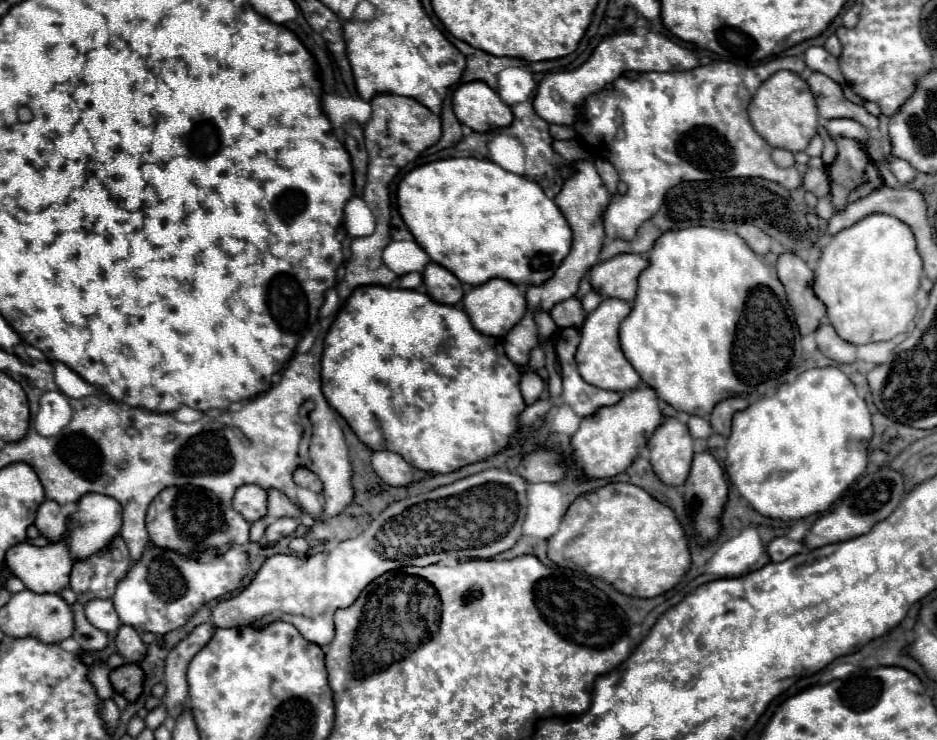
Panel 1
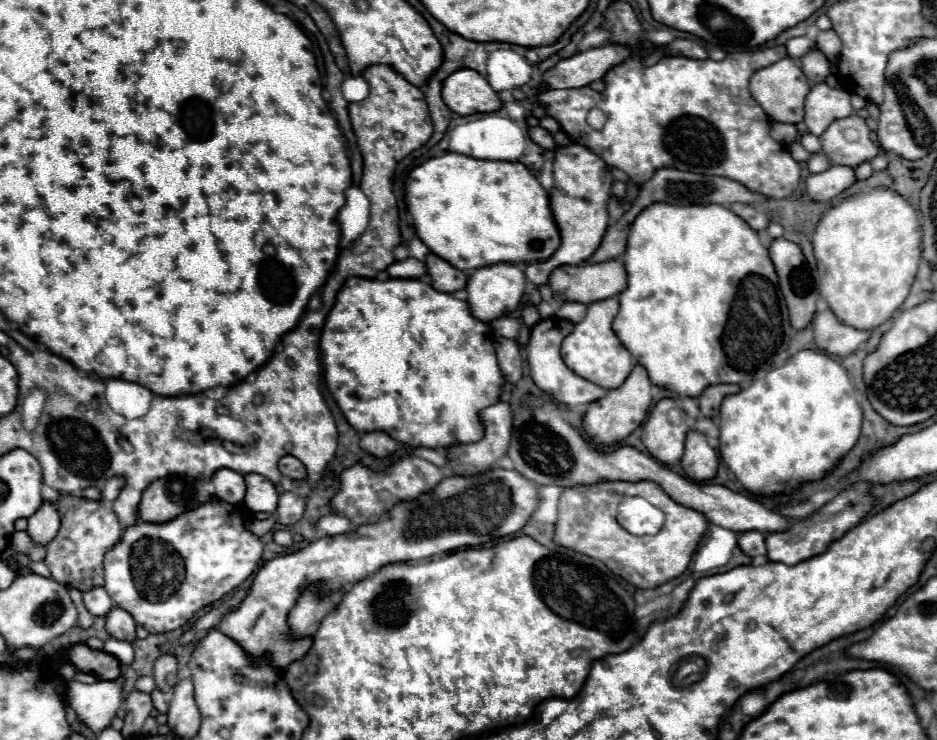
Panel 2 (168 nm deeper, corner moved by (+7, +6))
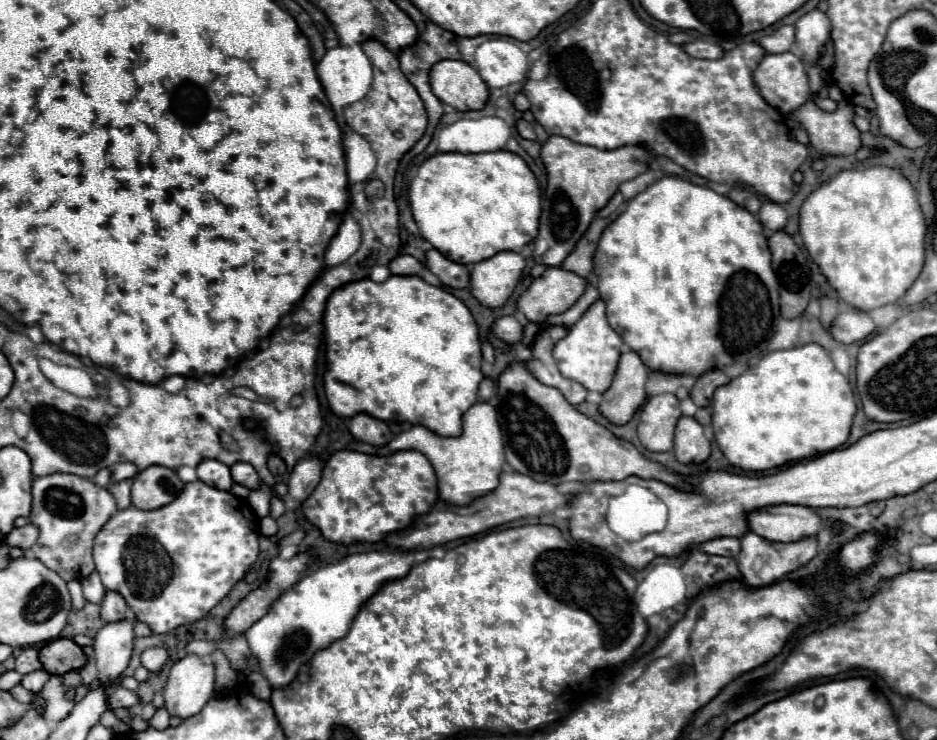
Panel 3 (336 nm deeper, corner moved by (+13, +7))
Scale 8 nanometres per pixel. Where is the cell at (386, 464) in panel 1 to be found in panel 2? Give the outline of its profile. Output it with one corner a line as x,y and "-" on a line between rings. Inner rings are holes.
364,432
360,438
360,446
374,456
390,456
396,450
396,440
386,432

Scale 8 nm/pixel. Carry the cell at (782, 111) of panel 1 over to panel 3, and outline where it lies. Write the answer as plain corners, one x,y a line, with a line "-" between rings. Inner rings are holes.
790,51
766,55
752,79
764,101
782,115
796,111
810,99
804,61

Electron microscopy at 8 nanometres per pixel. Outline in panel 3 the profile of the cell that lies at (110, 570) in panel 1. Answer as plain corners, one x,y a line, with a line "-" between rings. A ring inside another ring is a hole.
54,473
32,481
32,513
30,521
38,525
40,537
32,545
32,555
48,569
56,571
64,581
82,581
94,571
92,545
104,523
116,513
114,497
94,485
90,479
74,477
68,473

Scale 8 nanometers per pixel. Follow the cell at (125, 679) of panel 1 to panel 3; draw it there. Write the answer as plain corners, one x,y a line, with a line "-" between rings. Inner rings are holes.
54,639
40,647
38,651
42,669
52,675
64,675
70,671
78,671
86,665
86,655
80,645
72,639

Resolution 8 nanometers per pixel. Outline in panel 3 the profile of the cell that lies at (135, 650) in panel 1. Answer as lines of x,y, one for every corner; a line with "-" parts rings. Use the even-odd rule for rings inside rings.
108,591
104,601
102,601
102,611
100,611
100,619
104,623
114,623
114,621
122,621
128,617
128,605
124,601
124,597
120,593

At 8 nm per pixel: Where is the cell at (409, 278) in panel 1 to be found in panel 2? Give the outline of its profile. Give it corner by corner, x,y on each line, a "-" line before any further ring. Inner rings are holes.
406,258
388,266
386,272
390,274
390,278
420,278
422,274
426,274
426,266
416,258

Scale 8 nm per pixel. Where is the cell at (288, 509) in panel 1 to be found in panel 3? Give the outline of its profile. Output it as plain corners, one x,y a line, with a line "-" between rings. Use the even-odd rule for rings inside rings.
236,463
230,467
232,471
232,479
248,489
260,489
260,477
256,473
256,469
248,463

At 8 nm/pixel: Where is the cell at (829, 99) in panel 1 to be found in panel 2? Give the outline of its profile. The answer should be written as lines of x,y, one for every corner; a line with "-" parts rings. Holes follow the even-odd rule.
818,48
810,50
808,54
804,54
800,58
800,66
802,66
804,74
808,76
810,84
824,82
826,76
830,76
830,62
828,62
828,58

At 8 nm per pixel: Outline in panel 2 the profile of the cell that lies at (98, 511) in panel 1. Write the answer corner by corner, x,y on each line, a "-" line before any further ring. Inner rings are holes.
112,476
108,482
106,482
106,486
102,488
102,496
104,496
104,500
114,500
118,494
120,494
120,490
122,490
122,486
124,486
124,478
122,476

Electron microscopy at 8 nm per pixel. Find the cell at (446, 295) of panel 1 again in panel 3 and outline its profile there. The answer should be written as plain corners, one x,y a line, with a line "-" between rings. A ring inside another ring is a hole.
430,249
426,253
426,265
442,281
442,285
446,285
446,287
466,289
468,283
470,283
470,275
468,275
466,265
458,265
454,261
446,259
436,249

